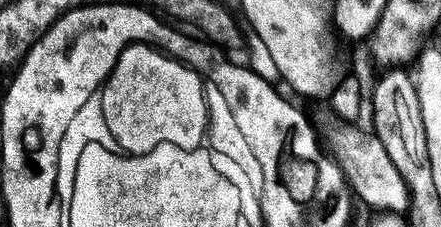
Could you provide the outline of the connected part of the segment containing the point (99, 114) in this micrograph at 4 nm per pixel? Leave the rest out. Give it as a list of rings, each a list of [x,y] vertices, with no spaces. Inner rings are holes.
[[[118,61],[110,62],[110,70],[106,70],[106,74],[102,74],[98,86],[94,86],[94,90],[90,90],[90,94],[86,94],[86,102],[82,102],[82,106],[78,106],[78,110],[74,110],[74,114],[70,114],[70,122],[66,122],[66,126],[62,126],[62,134],[58,134],[58,142],[54,142],[54,162],[52,164],[54,166],[54,171],[52,171],[54,192],[75,192],[82,154],[86,149],[90,149],[90,146],[106,150],[106,153],[127,161],[137,161],[138,158],[144,157],[144,153],[130,146],[128,142],[121,141],[120,136],[116,136],[115,131],[107,122],[106,89],[110,86],[110,81],[114,77],[115,70],[118,70],[118,65]]]

